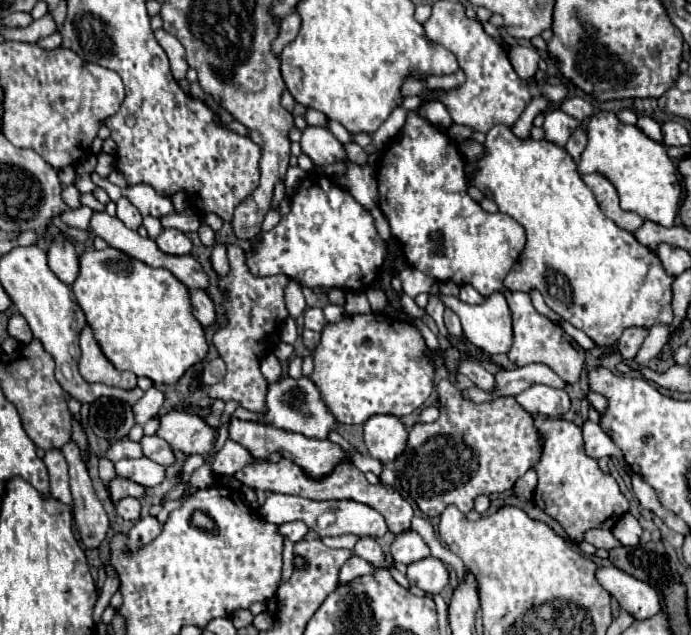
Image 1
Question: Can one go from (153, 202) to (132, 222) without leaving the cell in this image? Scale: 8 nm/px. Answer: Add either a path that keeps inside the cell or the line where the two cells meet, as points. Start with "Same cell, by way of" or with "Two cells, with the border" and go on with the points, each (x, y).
Two cells, with the border (123, 197), (129, 199), (129, 201), (131, 201), (131, 203), (134, 205), (134, 208), (137, 208), (138, 212), (142, 213), (142, 216)

